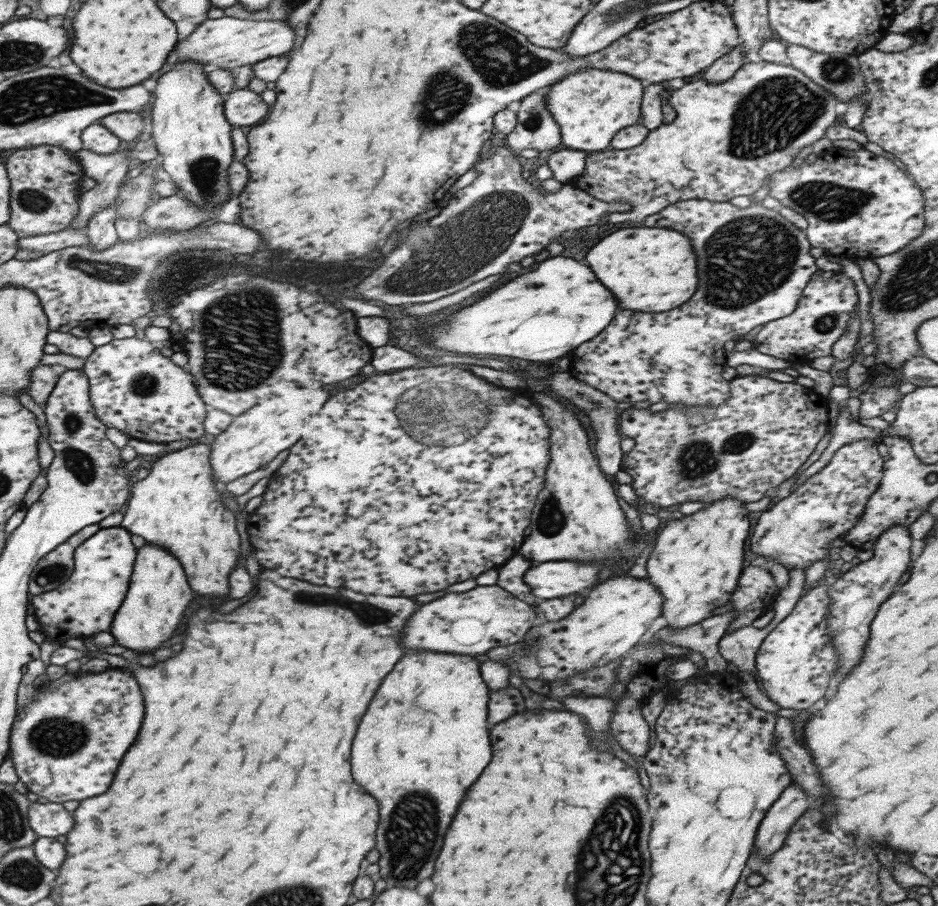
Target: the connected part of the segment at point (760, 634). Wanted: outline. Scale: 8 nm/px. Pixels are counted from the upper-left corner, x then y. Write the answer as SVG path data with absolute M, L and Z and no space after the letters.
M789 568L789 582L785 588L781 588L773 600L773 620L769 626L757 630L753 626L741 626L737 630L725 632L725 636L717 642L717 652L723 660L733 662L739 670L747 670L749 674L755 674L753 670L753 658L759 650L763 638L795 608L797 600L801 598L801 592L805 588L805 568Z

